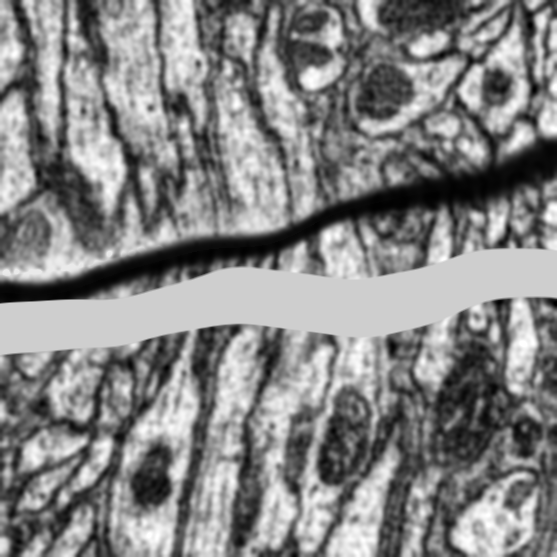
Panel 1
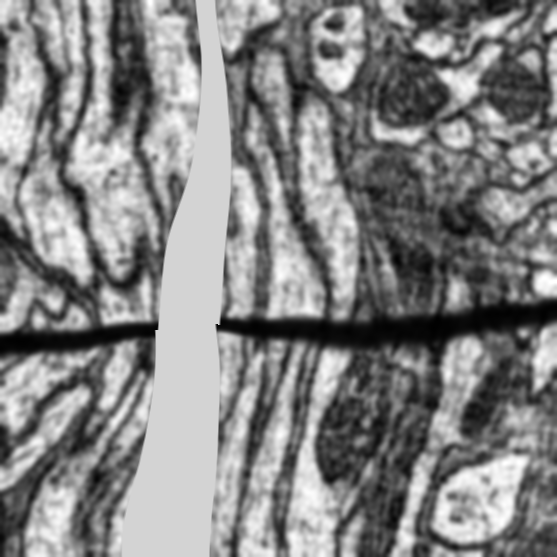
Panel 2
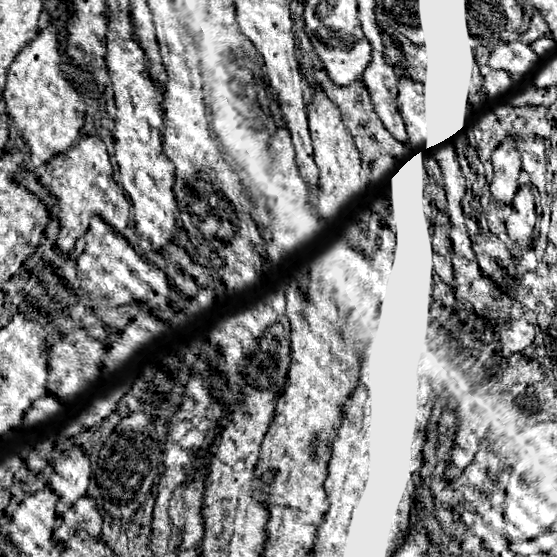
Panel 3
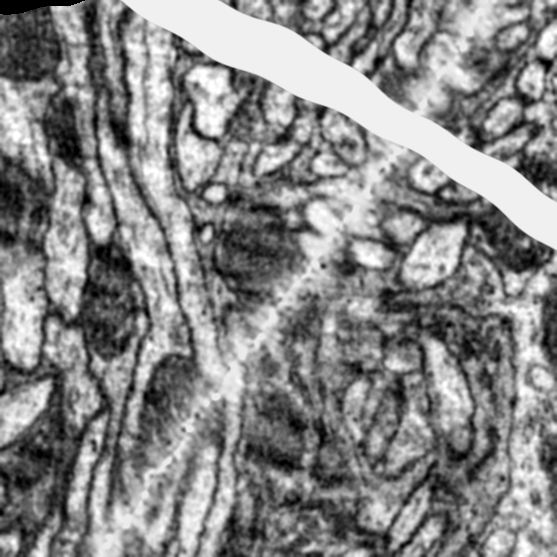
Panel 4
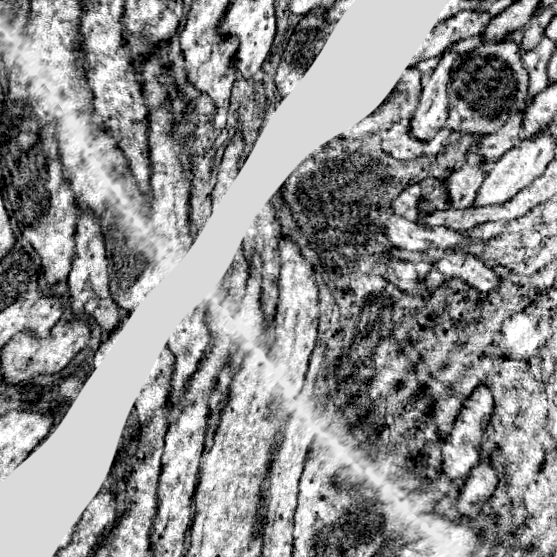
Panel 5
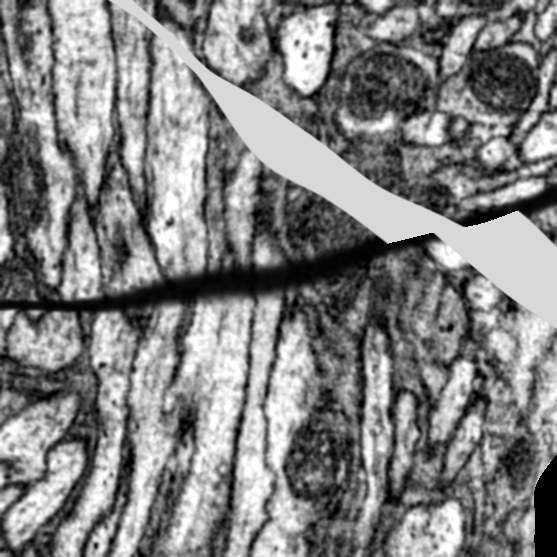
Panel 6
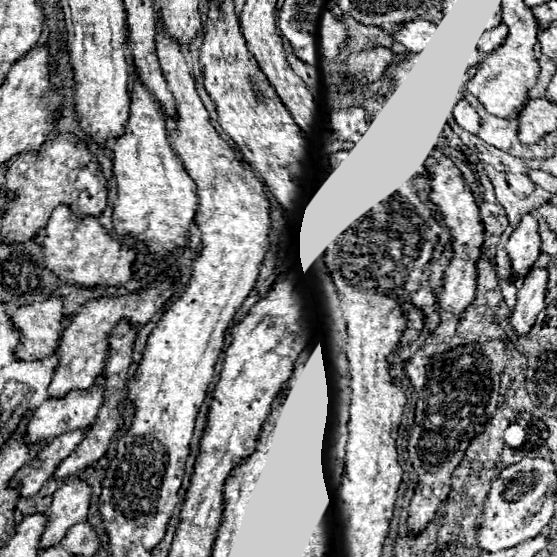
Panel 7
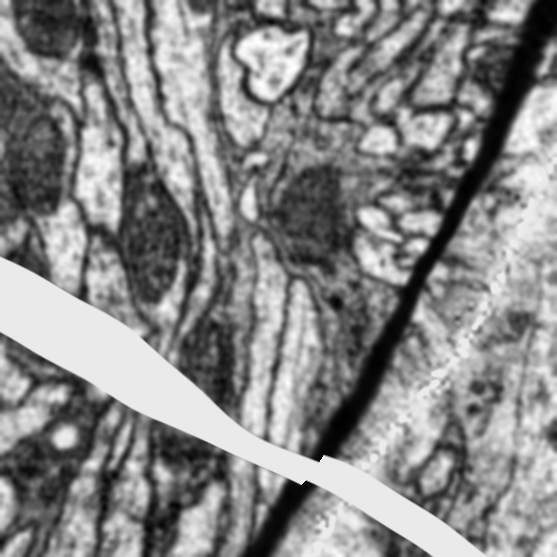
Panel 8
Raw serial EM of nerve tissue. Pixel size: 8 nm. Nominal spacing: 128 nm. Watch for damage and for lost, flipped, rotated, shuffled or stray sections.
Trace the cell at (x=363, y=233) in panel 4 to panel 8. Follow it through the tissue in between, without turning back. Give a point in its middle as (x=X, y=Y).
(x=429, y=223)

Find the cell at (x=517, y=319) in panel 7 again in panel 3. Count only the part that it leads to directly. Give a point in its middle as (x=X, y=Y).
(x=519, y=227)

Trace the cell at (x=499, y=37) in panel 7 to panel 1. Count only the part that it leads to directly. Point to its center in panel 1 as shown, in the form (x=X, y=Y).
(x=491, y=31)

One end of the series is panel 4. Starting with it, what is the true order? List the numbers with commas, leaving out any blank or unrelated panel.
4, 8, 5, 6, 2, 1, 7, 3

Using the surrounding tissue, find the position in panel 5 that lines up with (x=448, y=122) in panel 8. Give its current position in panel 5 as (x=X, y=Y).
(x=433, y=133)

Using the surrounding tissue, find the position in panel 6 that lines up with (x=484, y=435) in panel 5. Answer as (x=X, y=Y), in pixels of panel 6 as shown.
(x=450, y=440)

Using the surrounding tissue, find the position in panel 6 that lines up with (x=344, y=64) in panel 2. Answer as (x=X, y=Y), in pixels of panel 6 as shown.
(x=332, y=60)

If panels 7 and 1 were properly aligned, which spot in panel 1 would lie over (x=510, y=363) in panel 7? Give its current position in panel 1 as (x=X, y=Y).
(x=517, y=356)

